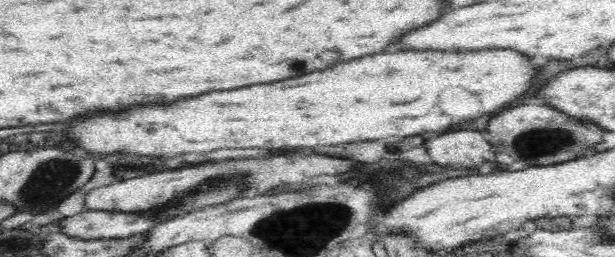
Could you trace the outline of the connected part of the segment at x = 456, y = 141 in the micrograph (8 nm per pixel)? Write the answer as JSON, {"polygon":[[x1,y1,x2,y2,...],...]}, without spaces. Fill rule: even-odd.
{"polygon":[[458,130,446,132,428,140,428,154,438,164,454,164,456,160,466,160,466,168,478,168,496,162,494,147,484,139,482,132]]}

